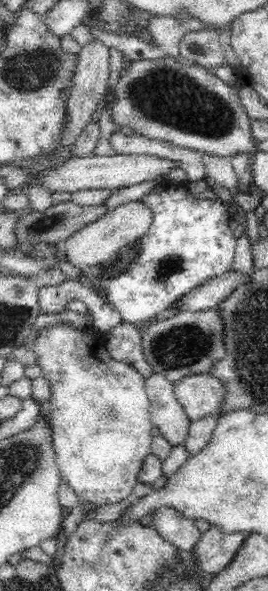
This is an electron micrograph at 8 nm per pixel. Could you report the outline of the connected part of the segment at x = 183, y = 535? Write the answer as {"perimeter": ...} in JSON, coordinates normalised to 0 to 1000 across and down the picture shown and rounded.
{"perimeter":[[[646,860],[593,861],[567,873],[567,892],[586,905],[679,937],[724,929],[757,905],[757,892],[698,880],[698,875]]]}

